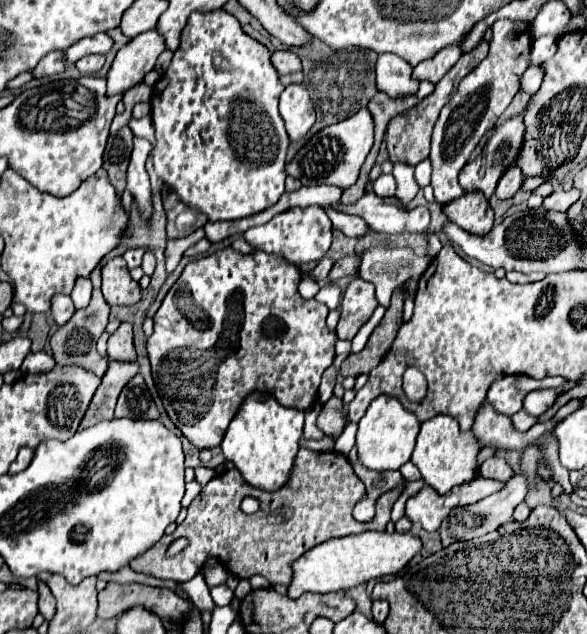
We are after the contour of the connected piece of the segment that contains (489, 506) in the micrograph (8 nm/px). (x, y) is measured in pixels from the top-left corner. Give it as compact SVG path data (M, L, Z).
M514 475L514 479L510 479L502 491L494 493L494 495L488 495L484 497L482 501L470 505L470 507L458 507L454 511L450 511L450 515L442 521L438 533L440 533L440 541L442 541L442 547L448 547L456 541L470 541L474 537L480 537L480 535L486 535L494 529L498 529L502 523L510 521L512 519L512 511L518 503L524 501L528 493L528 485L526 485L526 477L524 475Z

